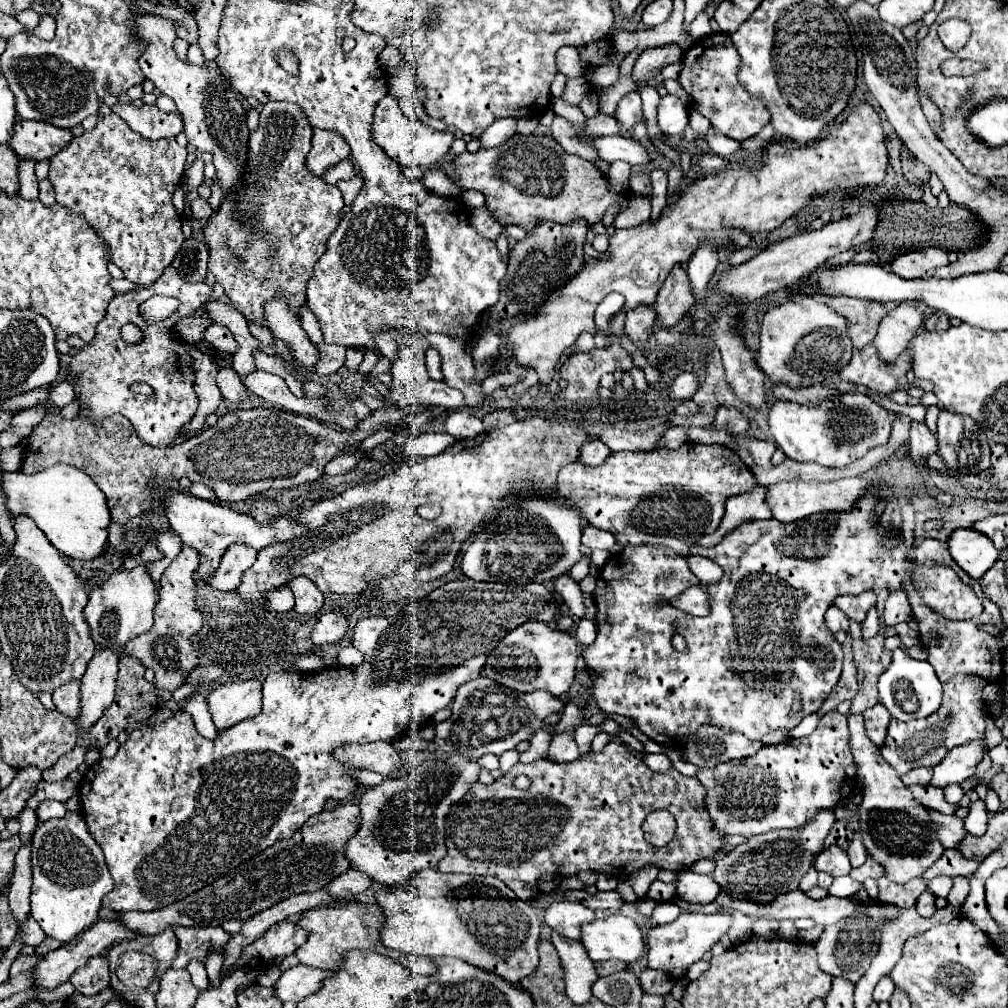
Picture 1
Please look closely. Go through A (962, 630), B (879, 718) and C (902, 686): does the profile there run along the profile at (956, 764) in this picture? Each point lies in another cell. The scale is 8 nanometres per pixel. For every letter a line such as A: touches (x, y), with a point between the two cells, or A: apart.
A: touches (954, 748)
B: apart
C: apart

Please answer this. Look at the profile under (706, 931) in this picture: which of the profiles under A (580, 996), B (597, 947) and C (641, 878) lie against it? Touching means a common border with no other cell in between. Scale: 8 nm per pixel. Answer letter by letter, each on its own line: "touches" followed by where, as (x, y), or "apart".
A: apart
B: touches (645, 941)
C: apart

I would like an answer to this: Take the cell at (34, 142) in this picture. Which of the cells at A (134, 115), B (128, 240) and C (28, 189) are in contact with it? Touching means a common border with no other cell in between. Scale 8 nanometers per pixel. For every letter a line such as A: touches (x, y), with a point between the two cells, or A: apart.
A: apart
B: touches (62, 148)
C: touches (29, 157)

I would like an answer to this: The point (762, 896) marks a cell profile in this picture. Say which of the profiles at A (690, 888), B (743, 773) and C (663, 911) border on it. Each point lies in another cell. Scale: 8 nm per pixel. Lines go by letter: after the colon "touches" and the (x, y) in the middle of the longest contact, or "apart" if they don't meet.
A: touches (716, 882)
B: touches (791, 827)
C: apart

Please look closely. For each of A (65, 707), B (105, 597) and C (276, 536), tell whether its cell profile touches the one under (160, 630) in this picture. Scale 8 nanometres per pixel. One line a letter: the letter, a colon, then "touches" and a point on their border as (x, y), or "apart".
A: apart
B: touches (146, 630)
C: touches (199, 556)

